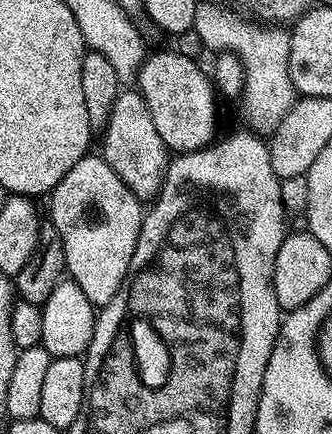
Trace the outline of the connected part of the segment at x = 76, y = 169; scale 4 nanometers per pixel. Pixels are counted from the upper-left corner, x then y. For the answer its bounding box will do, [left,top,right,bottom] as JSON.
[49,155,144,305]

